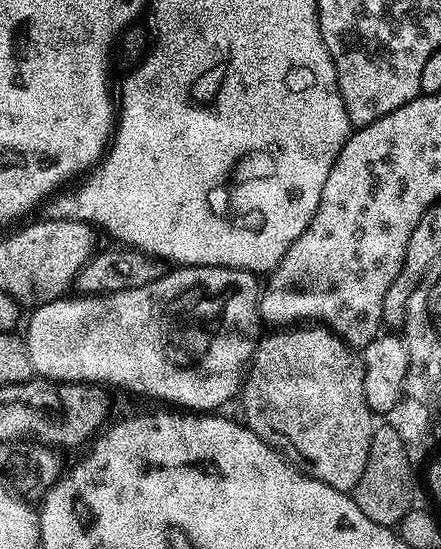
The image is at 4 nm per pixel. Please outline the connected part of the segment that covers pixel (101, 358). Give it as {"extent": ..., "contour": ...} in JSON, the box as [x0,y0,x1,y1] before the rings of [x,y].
{"extent":[23,266,262,414],"contour":[[[180,266],[175,269],[177,272],[172,272],[172,270],[165,271],[162,278],[158,278],[154,282],[150,282],[146,286],[138,286],[137,288],[127,288],[126,290],[118,290],[117,292],[105,292],[99,295],[89,295],[89,294],[76,294],[73,295],[73,300],[68,300],[69,298],[61,298],[50,302],[49,304],[42,304],[39,308],[31,309],[29,318],[26,320],[26,328],[28,324],[28,332],[23,333],[24,345],[28,348],[28,353],[30,354],[30,366],[32,367],[33,373],[37,377],[43,378],[45,380],[55,380],[57,382],[63,382],[66,384],[95,384],[97,386],[109,386],[108,384],[113,384],[116,388],[125,388],[128,392],[137,392],[140,396],[153,396],[156,400],[165,400],[165,405],[175,406],[180,410],[191,410],[196,414],[208,414],[213,410],[220,410],[223,404],[228,404],[232,399],[239,397],[242,392],[242,385],[244,383],[245,375],[252,363],[252,357],[256,354],[256,346],[260,343],[262,339],[262,321],[260,319],[260,293],[262,291],[262,284],[259,280],[257,273],[247,272],[244,268],[206,268],[203,266]]]}

